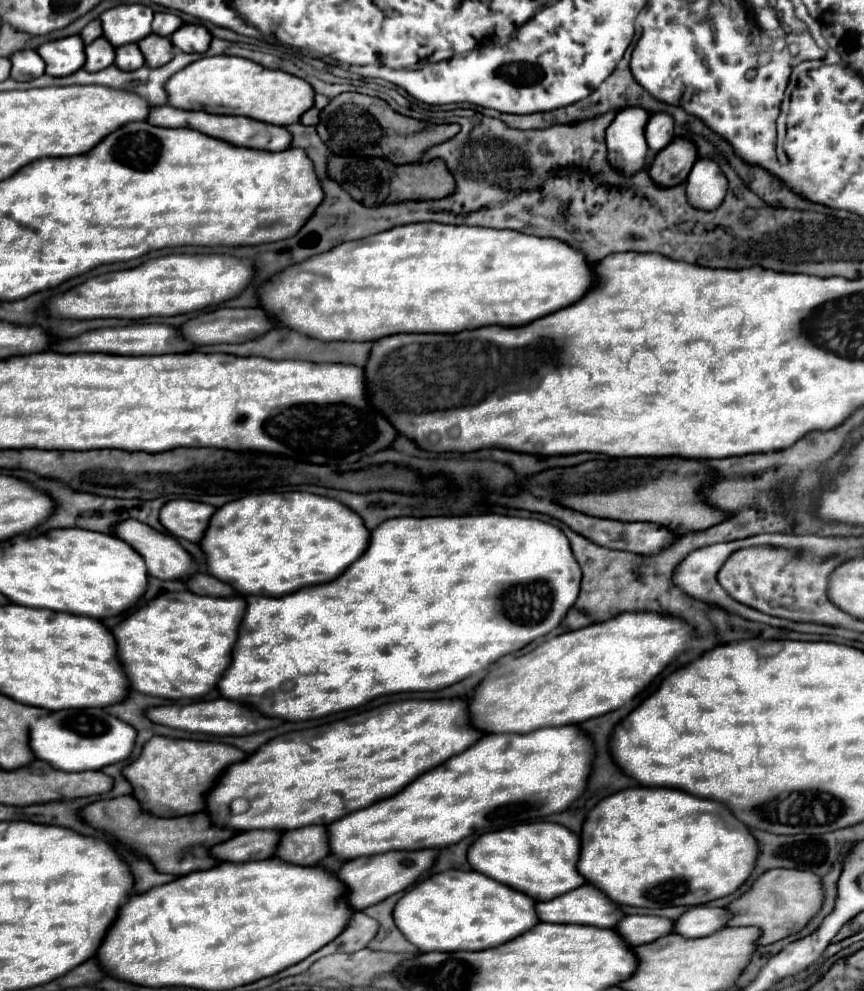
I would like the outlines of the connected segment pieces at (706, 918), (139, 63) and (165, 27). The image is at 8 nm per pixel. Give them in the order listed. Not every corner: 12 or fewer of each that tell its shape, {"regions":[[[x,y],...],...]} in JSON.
{"regions":[[[694,906],[674,920],[674,934],[710,936],[726,926],[726,908]],[[136,44],[116,48],[120,70],[138,70],[144,66]],[[156,12],[152,32],[170,36],[182,20],[170,12]]]}

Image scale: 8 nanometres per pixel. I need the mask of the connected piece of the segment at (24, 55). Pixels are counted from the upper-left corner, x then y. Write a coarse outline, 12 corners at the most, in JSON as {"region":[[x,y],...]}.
{"region":[[36,50],[10,56],[14,80],[32,80],[44,74]]}

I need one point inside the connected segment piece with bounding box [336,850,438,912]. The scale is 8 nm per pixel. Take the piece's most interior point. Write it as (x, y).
(369, 880)

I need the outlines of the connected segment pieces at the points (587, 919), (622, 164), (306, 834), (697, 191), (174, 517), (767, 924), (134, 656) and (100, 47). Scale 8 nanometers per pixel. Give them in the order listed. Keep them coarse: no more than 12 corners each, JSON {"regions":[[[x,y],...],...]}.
{"regions":[[[584,884],[536,902],[540,922],[614,928],[624,914]],[[620,110],[606,130],[608,162],[646,166],[646,110]],[[324,826],[282,832],[274,858],[314,866],[328,856]],[[698,160],[686,180],[688,204],[716,210],[728,180],[712,160]],[[176,498],[160,524],[176,538],[198,542],[214,506]],[[774,868],[728,904],[756,944],[798,932],[822,906],[810,870]],[[166,592],[110,632],[132,690],[200,698],[242,596]],[[106,38],[86,46],[88,72],[114,64],[114,48]]]}

